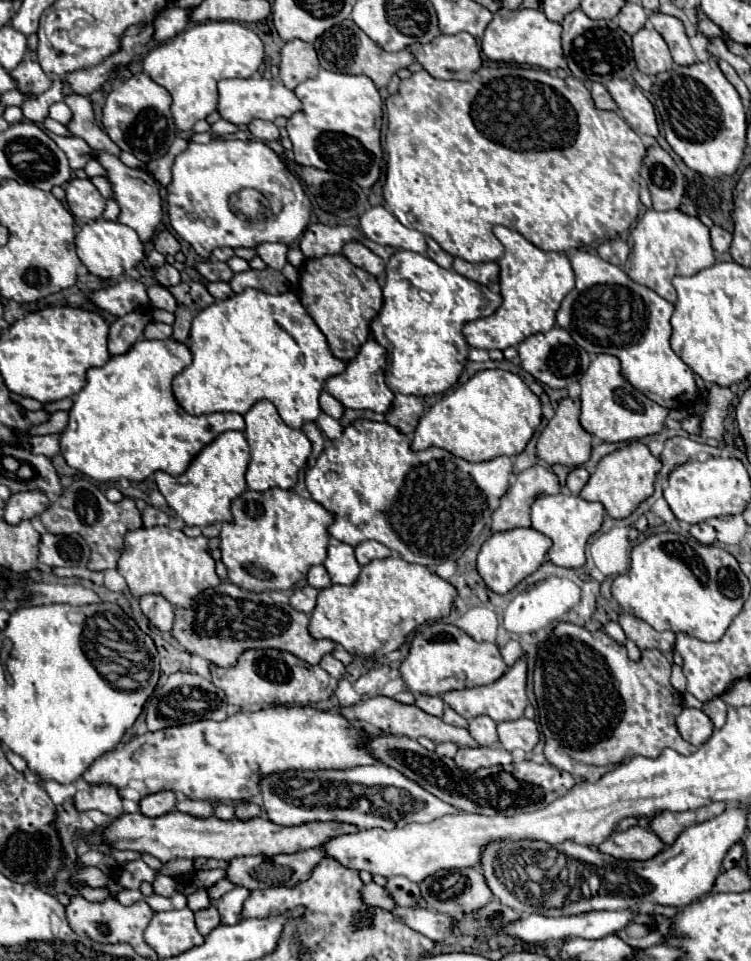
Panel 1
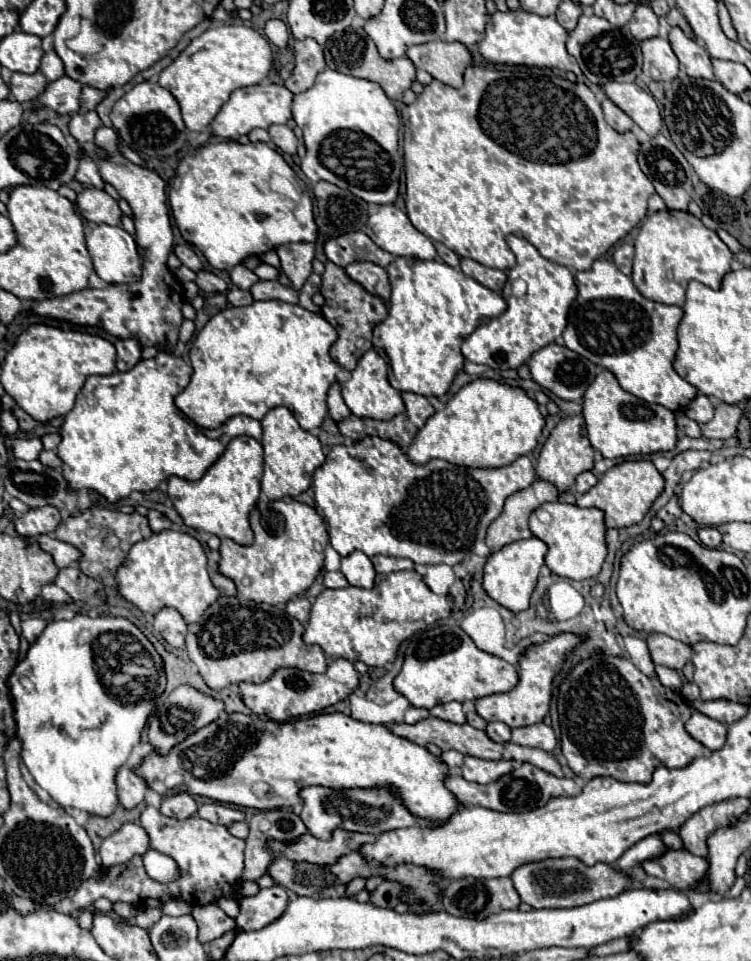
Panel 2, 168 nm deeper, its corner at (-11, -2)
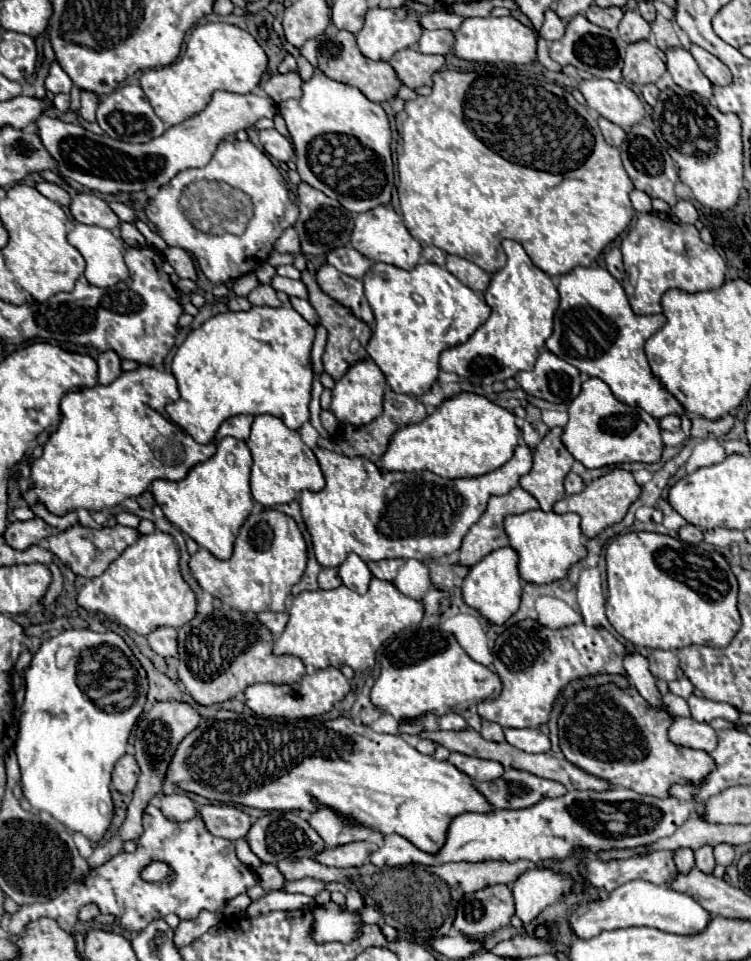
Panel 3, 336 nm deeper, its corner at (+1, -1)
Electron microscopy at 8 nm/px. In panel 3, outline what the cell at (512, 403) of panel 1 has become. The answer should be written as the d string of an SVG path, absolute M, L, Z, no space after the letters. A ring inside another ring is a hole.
M462 392L446 398L436 412L422 422L398 430L396 438L392 438L392 446L388 446L382 458L382 470L430 470L444 478L482 476L512 458L520 444L520 436L522 432L516 426L516 416L508 408L494 404L486 396Z

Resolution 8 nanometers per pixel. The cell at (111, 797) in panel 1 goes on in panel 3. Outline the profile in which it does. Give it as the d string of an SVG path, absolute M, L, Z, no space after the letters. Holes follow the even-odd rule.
M124 754L124 756L116 762L116 766L114 766L112 786L114 786L120 794L132 794L134 788L136 788L136 782L138 782L138 774L140 774L140 768L138 768L134 756Z

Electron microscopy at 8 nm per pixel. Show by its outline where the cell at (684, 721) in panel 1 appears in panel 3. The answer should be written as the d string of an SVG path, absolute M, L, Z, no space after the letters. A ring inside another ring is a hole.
M676 718L668 730L668 736L678 746L698 748L712 752L716 748L716 732L710 724L696 722L694 718Z

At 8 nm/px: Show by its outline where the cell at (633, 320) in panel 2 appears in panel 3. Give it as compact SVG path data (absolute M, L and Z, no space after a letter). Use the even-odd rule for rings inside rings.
M580 266L560 276L560 308L554 314L554 332L546 348L558 358L572 362L580 372L604 380L612 394L630 406L638 406L654 418L682 414L682 404L654 376L644 354L646 340L666 322L662 314L634 314L620 282L600 266Z

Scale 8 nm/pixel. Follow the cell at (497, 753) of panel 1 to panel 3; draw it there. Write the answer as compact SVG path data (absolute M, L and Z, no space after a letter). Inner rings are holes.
M452 752L448 762L454 764L466 776L470 776L474 782L490 782L490 780L500 778L502 774L502 764L494 760L482 760L482 758L472 758L466 754Z

